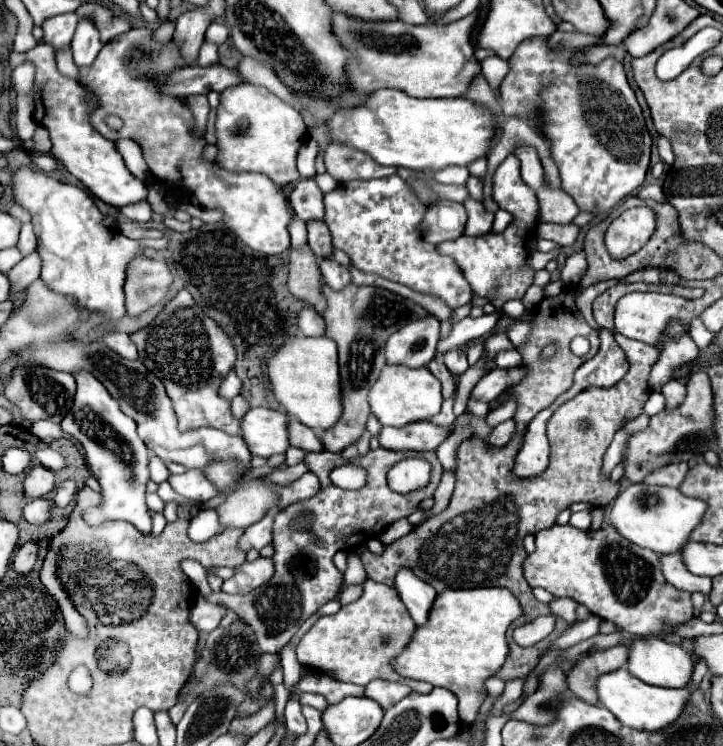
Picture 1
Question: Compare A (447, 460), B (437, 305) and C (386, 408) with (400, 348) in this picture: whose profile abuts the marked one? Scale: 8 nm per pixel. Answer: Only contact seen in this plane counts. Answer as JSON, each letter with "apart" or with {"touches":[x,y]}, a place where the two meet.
{"A":"apart","B":{"touches":[434,316]},"C":{"touches":[406,365]}}

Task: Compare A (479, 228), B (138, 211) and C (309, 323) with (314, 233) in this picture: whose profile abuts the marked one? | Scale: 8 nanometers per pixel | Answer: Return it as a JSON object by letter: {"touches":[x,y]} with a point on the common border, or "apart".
{"A":"apart","B":"apart","C":"apart"}

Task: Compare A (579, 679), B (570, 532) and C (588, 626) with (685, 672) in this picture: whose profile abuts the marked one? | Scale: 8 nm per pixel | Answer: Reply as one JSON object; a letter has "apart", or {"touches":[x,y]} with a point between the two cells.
{"A":{"touches":[627,655]},"B":{"touches":[649,636]},"C":"apart"}

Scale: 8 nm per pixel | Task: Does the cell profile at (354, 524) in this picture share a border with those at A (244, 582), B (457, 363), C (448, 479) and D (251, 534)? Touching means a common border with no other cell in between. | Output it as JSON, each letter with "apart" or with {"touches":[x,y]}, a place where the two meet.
{"A":{"touches":[257,586]},"B":"apart","C":{"touches":[438,483]},"D":{"touches":[272,525]}}

